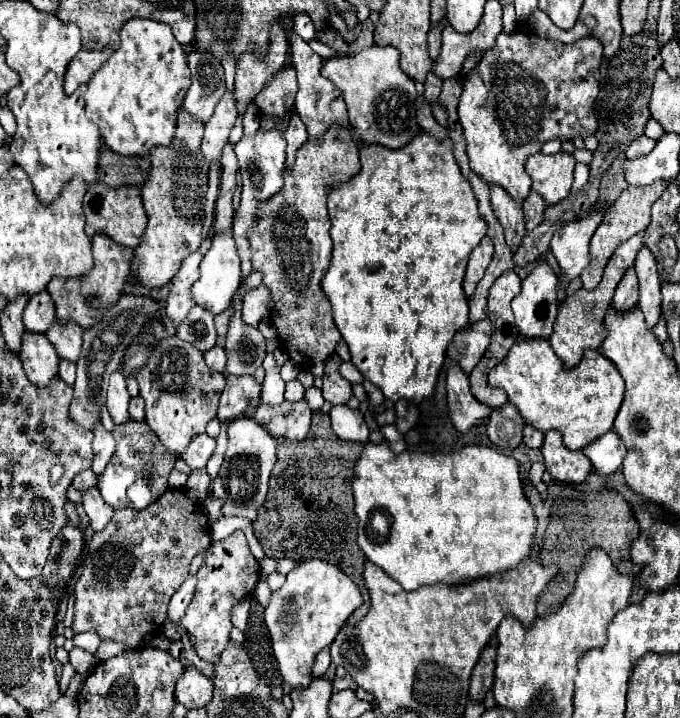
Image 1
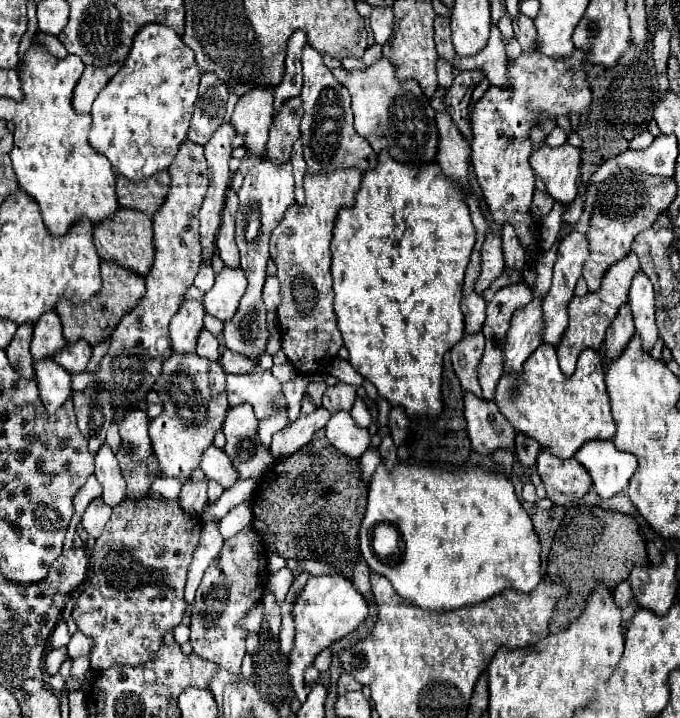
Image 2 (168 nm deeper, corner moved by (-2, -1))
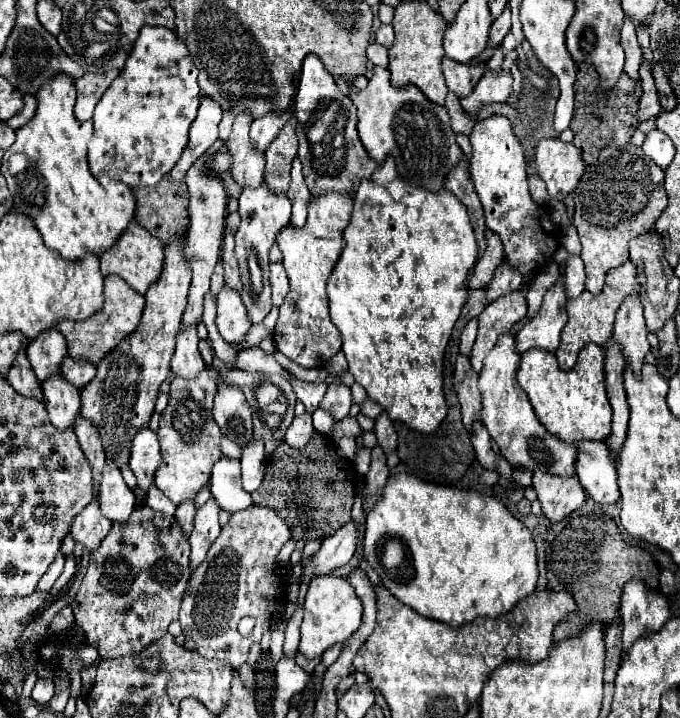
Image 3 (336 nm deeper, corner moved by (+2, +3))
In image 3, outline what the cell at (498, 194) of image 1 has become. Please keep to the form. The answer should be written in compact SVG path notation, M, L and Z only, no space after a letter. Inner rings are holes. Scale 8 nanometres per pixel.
M504 261L498 267L498 273L494 275L494 279L488 283L488 291L486 291L486 299L488 303L500 299L502 295L508 295L512 291L518 291L522 285L522 275L518 275L516 269L512 269L508 265L508 261Z

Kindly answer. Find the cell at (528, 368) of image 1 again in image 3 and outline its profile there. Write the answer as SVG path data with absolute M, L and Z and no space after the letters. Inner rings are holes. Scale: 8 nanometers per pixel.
M590 343L582 349L576 367L570 371L562 371L554 353L550 351L532 349L522 353L516 373L518 385L526 391L540 423L558 439L578 443L582 439L604 441L604 437L610 435L612 407L608 403L604 385L604 357L604 347Z

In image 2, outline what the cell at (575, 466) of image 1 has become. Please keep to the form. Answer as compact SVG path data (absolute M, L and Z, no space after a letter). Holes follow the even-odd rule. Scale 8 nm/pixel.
M542 449L536 461L536 471L542 477L546 487L546 495L554 505L566 505L578 501L590 487L590 475L578 463L578 459L560 459L550 453L550 449Z

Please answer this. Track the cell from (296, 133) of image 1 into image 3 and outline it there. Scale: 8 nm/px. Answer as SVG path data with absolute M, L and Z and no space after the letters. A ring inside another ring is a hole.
M298 159L292 165L292 181L290 181L290 189L288 189L286 197L292 203L292 219L290 219L290 223L294 227L302 227L306 223L306 209L308 209L308 203L310 203L312 195L310 195L306 183L304 183L302 165L300 165Z

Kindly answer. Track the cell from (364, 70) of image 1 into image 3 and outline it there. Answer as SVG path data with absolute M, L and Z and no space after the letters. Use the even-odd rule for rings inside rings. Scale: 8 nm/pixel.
M374 67L368 87L350 95L358 109L358 133L366 153L384 163L388 155L394 157L398 175L424 189L436 193L444 187L448 173L462 161L462 149L456 143L456 133L450 127L446 107L440 107L424 97L416 87L396 89L390 85L390 73L384 67Z

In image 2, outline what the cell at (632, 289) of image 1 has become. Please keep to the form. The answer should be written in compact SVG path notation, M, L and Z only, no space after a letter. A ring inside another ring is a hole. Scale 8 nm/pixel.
M624 303L616 315L616 319L612 321L612 325L606 331L606 341L604 341L604 353L612 359L616 357L624 345L630 341L630 337L634 335L634 317L630 311L630 305Z

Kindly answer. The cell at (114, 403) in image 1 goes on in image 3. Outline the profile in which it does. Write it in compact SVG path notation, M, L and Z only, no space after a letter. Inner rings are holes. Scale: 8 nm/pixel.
M142 429L136 433L132 441L132 457L130 457L130 469L134 471L138 479L138 487L148 493L150 485L154 483L154 475L162 463L158 437L150 429Z

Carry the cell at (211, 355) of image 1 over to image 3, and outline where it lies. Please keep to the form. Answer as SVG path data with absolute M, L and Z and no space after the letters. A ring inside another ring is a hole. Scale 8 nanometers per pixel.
M250 347L250 349L240 351L238 369L250 371L250 373L278 373L278 375L286 377L288 381L292 379L292 375L274 359L274 355L262 351L260 347Z

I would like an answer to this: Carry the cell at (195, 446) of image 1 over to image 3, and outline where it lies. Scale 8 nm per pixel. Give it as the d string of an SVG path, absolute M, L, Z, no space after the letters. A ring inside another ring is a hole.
M224 457L218 461L212 469L212 479L210 479L210 491L212 497L216 499L218 507L236 513L242 509L248 509L252 505L250 493L242 489L240 481L240 461Z

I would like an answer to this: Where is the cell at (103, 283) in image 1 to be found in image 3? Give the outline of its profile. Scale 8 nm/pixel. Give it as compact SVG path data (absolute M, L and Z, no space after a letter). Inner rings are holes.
M110 275L104 281L104 309L98 311L90 321L62 321L62 325L56 325L58 331L66 337L68 353L74 361L88 361L92 365L98 365L106 353L116 349L126 337L130 337L142 317L144 311L144 297L130 289L118 275Z

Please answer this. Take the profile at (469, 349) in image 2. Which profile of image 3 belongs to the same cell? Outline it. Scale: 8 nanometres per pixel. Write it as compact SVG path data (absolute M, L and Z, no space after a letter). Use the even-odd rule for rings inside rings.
M458 355L456 367L454 367L454 389L458 395L458 401L462 405L462 421L468 433L472 433L474 421L480 421L480 391L478 391L478 373L474 373L470 359L464 355Z

